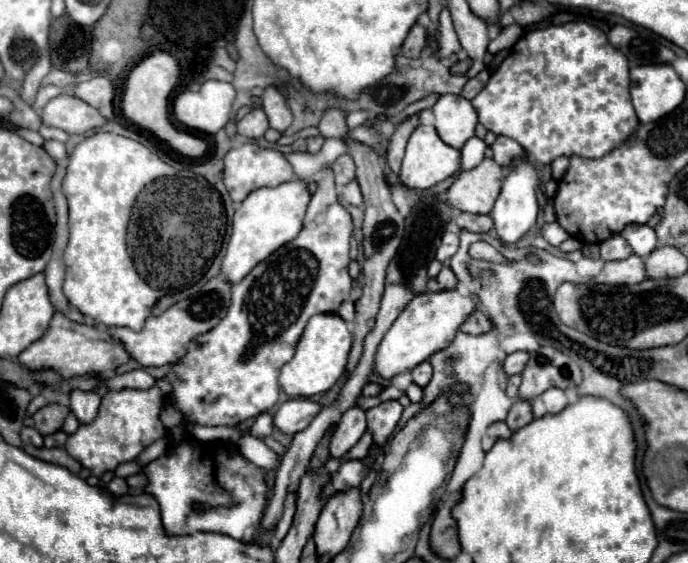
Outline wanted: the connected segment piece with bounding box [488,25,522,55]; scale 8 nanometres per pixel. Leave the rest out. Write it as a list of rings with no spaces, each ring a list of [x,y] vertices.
[[[520,25],[502,27],[500,35],[498,35],[494,41],[490,41],[488,51],[490,51],[492,55],[496,55],[496,53],[498,53],[498,51],[502,51],[502,49],[510,49],[510,47],[518,41],[518,37],[520,37],[520,35],[522,35],[522,27],[520,27]]]

